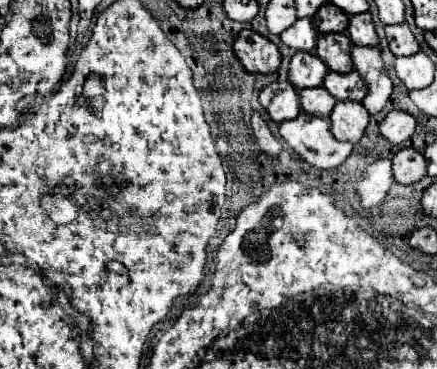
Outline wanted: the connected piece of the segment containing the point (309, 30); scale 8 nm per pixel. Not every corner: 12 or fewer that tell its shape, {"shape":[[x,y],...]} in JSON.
{"shape":[[297,19],[281,35],[295,51],[313,51],[317,31],[311,19]]}

